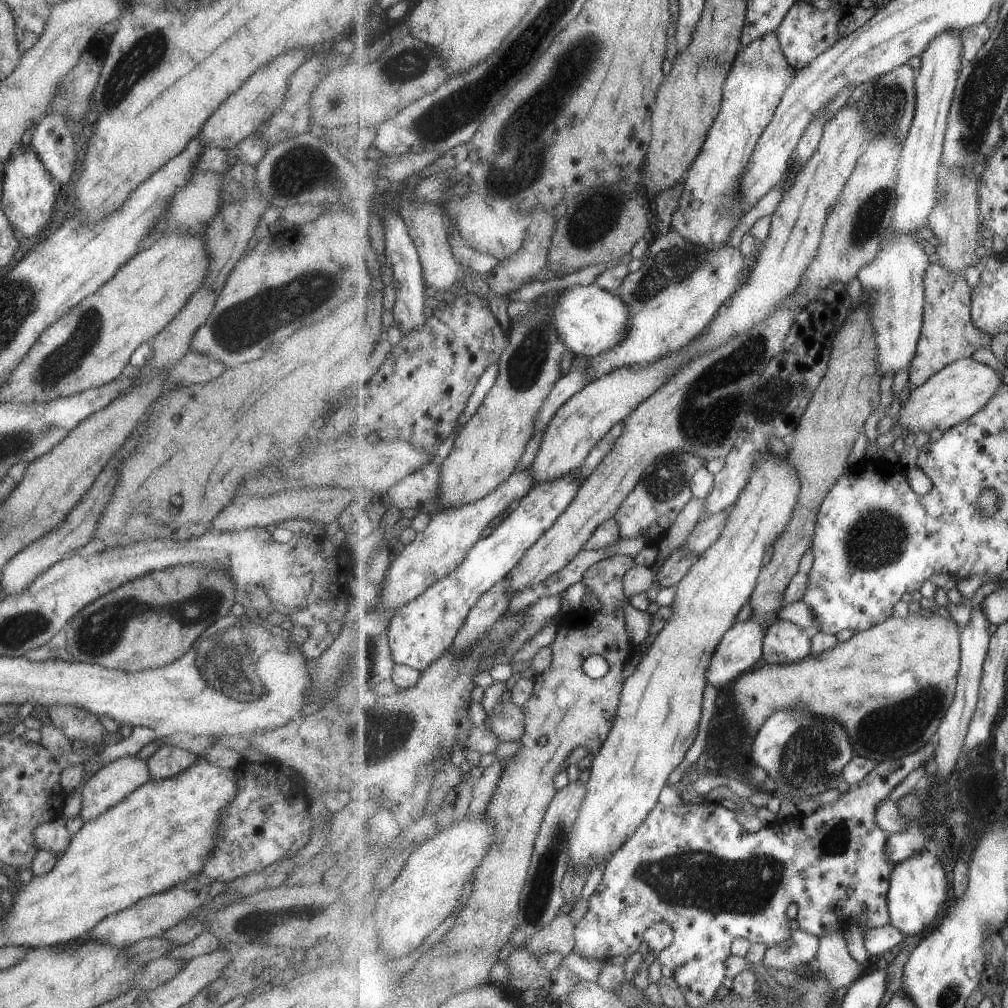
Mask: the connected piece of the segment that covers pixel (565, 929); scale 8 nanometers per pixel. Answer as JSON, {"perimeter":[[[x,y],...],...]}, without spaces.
{"perimeter":[[[560,913],[551,924],[528,938],[524,947],[539,958],[555,951],[567,956],[576,948],[575,927],[569,914]]]}

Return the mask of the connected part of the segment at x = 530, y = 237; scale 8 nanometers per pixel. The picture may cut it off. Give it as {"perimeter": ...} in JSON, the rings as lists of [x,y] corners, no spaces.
{"perimeter":[[[537,212],[533,218],[535,218],[535,222],[533,222],[527,231],[521,249],[515,252],[511,257],[499,261],[498,265],[484,276],[490,290],[500,299],[507,299],[511,292],[519,290],[523,284],[535,281],[535,278],[537,278],[543,270],[548,269],[548,253],[552,246],[555,222],[553,222],[553,216],[551,216],[551,214],[543,214],[543,212]]]}

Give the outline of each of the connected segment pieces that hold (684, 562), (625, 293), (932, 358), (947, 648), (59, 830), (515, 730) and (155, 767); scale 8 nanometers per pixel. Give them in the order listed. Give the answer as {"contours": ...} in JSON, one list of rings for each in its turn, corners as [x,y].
{"contours":[[[[680,548],[667,558],[663,566],[656,572],[656,578],[654,580],[659,582],[661,588],[675,586],[687,576],[687,572],[693,568],[693,564],[697,560],[699,560],[697,554],[693,554],[687,548]]],[[[674,227],[665,236],[651,238],[648,248],[649,251],[642,259],[641,267],[625,278],[618,291],[630,313],[626,335],[617,347],[590,358],[588,372],[591,381],[623,369],[625,366],[650,366],[669,357],[669,354],[683,351],[712,324],[721,306],[725,305],[741,287],[740,282],[750,267],[739,248],[725,246],[723,249],[710,250],[682,238]]],[[[936,261],[926,271],[924,328],[909,369],[907,387],[913,391],[954,361],[973,356],[979,348],[992,347],[994,338],[980,330],[972,318],[972,288],[962,271],[954,271]]],[[[932,614],[929,618],[907,615],[905,618],[890,617],[867,631],[854,633],[847,642],[819,657],[810,655],[793,664],[773,666],[761,662],[735,680],[727,697],[731,698],[741,719],[743,738],[741,736],[740,740],[755,738],[776,710],[810,710],[840,721],[850,732],[856,755],[879,764],[917,753],[936,740],[942,721],[954,704],[961,670],[962,627],[940,614]]],[[[61,816],[42,823],[33,834],[38,849],[51,852],[56,858],[63,853],[70,842],[70,835]]],[[[513,700],[500,701],[487,712],[486,720],[498,742],[519,742],[526,731],[524,708]]],[[[168,745],[160,746],[146,762],[150,779],[162,780],[177,776],[198,761],[191,752]]]]}

